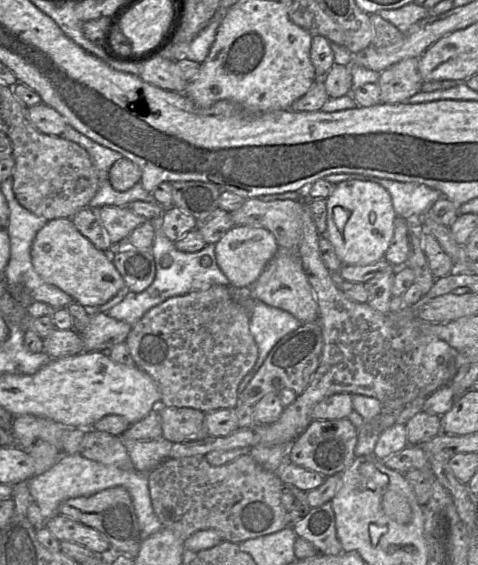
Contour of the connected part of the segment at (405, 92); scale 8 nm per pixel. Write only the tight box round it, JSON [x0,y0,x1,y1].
[377,58,421,104]

